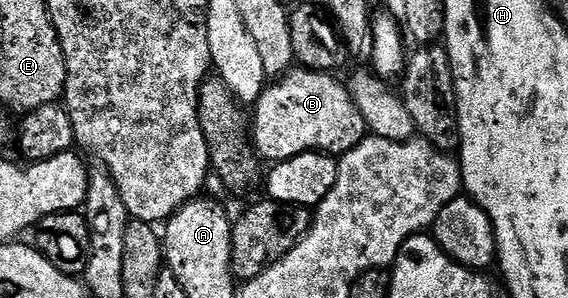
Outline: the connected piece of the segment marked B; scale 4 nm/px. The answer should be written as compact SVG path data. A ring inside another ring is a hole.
M297 66L266 87L251 112L251 143L262 161L290 160L304 152L344 154L365 139L367 129L363 114L356 108L348 87L342 81L340 84L335 77L327 72L310 72L307 68Z

